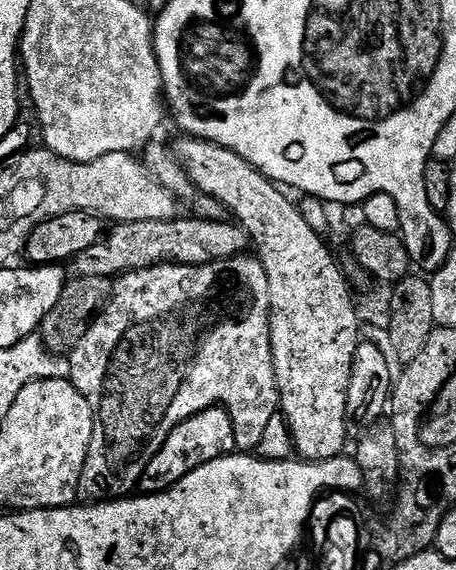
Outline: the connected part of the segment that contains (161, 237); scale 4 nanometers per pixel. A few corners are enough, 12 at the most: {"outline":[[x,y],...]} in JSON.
{"outline":[[227,220],[115,224],[71,260],[73,276],[243,254]]}

